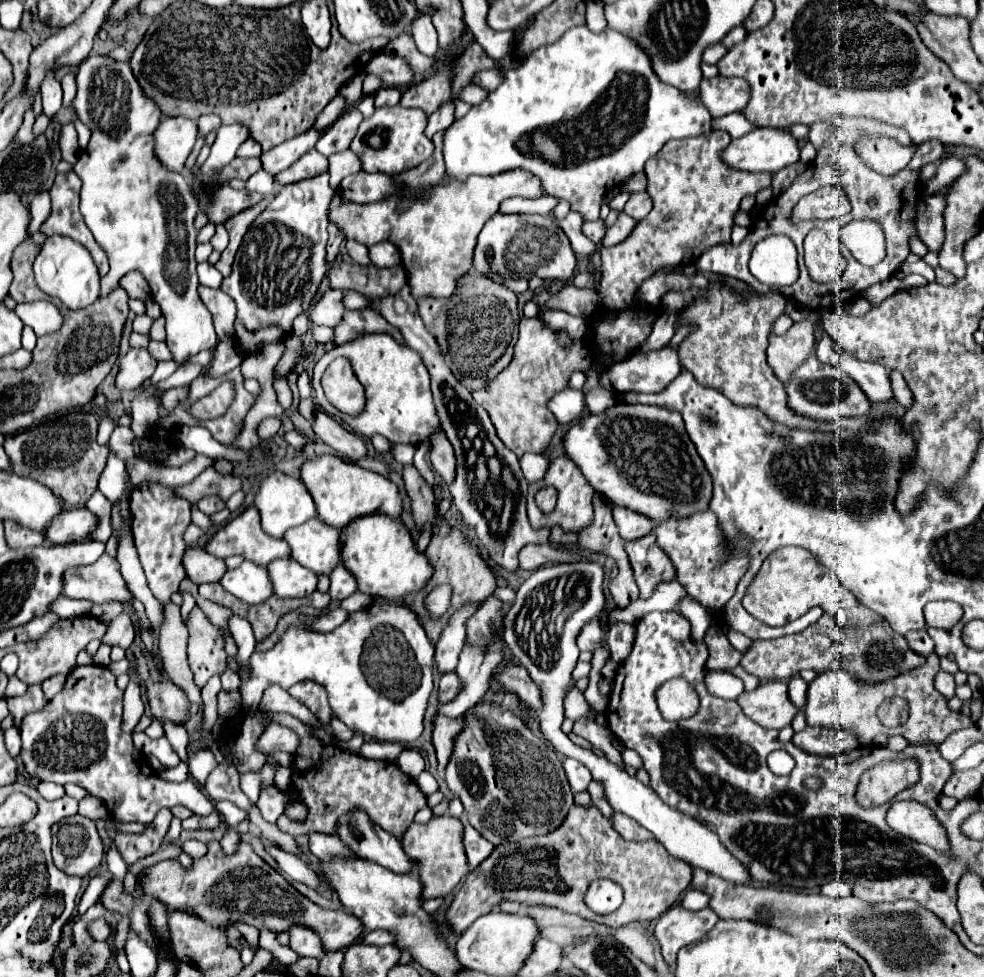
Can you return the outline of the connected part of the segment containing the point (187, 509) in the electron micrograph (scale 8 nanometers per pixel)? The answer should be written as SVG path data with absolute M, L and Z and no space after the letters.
M145 480L133 486L129 494L129 510L133 516L131 518L133 538L139 550L139 560L141 560L147 584L153 596L161 604L165 604L171 600L171 594L179 590L179 584L185 578L183 554L187 550L187 544L183 540L183 532L191 524L191 504L185 498L179 498L175 494L175 488Z

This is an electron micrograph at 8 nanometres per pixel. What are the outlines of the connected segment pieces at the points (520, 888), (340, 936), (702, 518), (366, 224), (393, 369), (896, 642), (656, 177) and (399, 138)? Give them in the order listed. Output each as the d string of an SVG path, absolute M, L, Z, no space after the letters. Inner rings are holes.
M575 806L557 832L551 832L549 836L525 838L517 844L497 846L485 860L485 870L477 868L463 880L447 912L447 922L459 934L503 900L517 900L523 906L553 906L569 914L579 914L585 920L619 928L635 920L641 922L659 918L677 902L681 892L691 884L691 878L693 866L669 856L657 840L621 840L597 808ZM595 878L611 878L623 886L625 902L617 912L609 916L589 912L583 896Z
M219 842L209 844L209 852L193 862L191 870L185 870L177 860L163 860L145 868L143 888L147 896L157 896L157 900L165 900L169 910L173 908L193 908L193 912L201 912L203 920L211 924L221 924L229 928L233 920L251 924L255 928L267 926L273 932L289 930L291 924L303 924L313 928L317 934L323 934L325 950L343 950L359 940L363 934L363 924L351 912L325 910L313 904L309 898L299 894L277 870L273 870L263 858L259 858L253 848L245 842L239 844L237 854L227 856Z
M699 512L697 516L689 516L687 520L671 518L655 526L655 536L659 546L669 554L677 568L677 580L683 584L687 594L695 598L707 612L719 614L725 604L733 598L735 588L743 574L749 568L749 554L733 548L731 540L725 538L715 514Z
M521 168L505 170L495 176L473 174L465 180L465 184L445 178L441 184L429 188L423 196L417 196L403 212L397 212L397 198L387 198L373 204L353 204L337 194L331 208L331 220L339 224L347 238L355 238L365 246L385 240L395 244L399 248L401 264L407 272L407 284L413 298L449 298L457 288L457 280L471 270L469 260L473 258L473 244L477 242L477 234L481 232L483 224L497 214L499 204L511 196L543 196L541 180L537 180L537 176L533 176L529 170Z
M373 334L373 336L361 336L357 340L351 340L347 344L333 346L329 352L323 354L323 358L313 368L311 386L315 388L315 396L319 406L335 416L339 420L339 410L329 404L329 400L323 394L321 388L321 374L329 366L331 360L337 356L345 356L351 360L357 380L363 384L367 394L367 406L357 416L345 416L341 414L341 420L361 438L371 438L373 434L381 434L389 438L391 444L421 444L423 440L431 438L435 428L439 428L439 420L433 408L431 388L429 388L429 374L425 372L425 364L417 352L413 352L407 346L397 344L391 336L385 334Z
M863 604L851 606L851 612L841 618L839 614L825 612L811 628L799 634L781 636L775 640L753 640L751 648L743 652L741 666L761 680L786 680L801 670L849 670L861 680L887 680L897 672L907 672L923 664L925 656L909 650L907 640L891 630L885 618L871 612Z
M711 130L709 134L701 134L687 140L669 140L657 152L657 156L649 158L645 164L647 172L647 192L653 200L653 210L645 216L645 220L637 222L633 232L617 246L601 250L601 282L599 282L599 304L605 310L623 310L633 306L635 294L643 280L653 276L657 270L667 266L685 266L693 264L705 250L717 244L731 242L733 230L733 216L739 210L739 202L745 196L755 196L759 190L771 186L771 174L761 172L741 172L727 166L721 160L721 152L731 142L729 132L725 130Z
M399 104L377 108L371 118L361 122L357 136L351 144L351 150L361 156L365 172L399 174L419 166L433 154L435 146L425 136L425 126L427 126L427 114L421 108L403 108Z

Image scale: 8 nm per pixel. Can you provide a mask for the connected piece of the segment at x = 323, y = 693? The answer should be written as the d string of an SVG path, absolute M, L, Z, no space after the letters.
M303 680L299 684L295 684L293 688L287 690L293 698L297 698L299 702L303 702L311 712L317 714L317 718L321 722L329 722L331 720L331 708L327 702L327 690L323 684L317 684L313 680Z

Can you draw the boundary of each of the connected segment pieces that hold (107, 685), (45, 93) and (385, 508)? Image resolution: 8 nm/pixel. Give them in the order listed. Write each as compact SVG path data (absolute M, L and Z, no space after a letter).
M91 664L91 666L77 666L65 682L65 688L45 704L43 710L31 712L21 720L19 732L21 732L21 760L25 764L27 774L39 778L39 780L49 780L57 784L79 784L91 792L91 796L97 796L105 802L107 810L115 820L123 822L141 822L141 824L151 824L155 814L163 806L177 806L185 804L191 808L195 814L211 814L213 810L219 810L221 814L225 808L215 808L209 796L205 796L193 780L185 782L165 782L161 780L149 766L147 758L135 750L131 734L123 734L121 730L121 714L123 714L123 690L117 688L115 676L111 674L109 668Z
M51 72L49 78L41 84L41 96L43 96L43 112L51 120L59 112L59 108L63 106L61 104L63 92L61 92L59 80L55 80L55 72Z
M319 456L309 460L303 468L301 468L301 480L305 482L305 486L309 488L309 494L313 496L315 504L317 504L317 512L319 518L333 526L333 528L345 528L349 526L353 520L361 518L361 516L369 516L369 514L387 514L389 518L399 518L403 512L403 500L399 496L397 486L387 480L385 476L365 470L357 464L345 462L337 456Z

